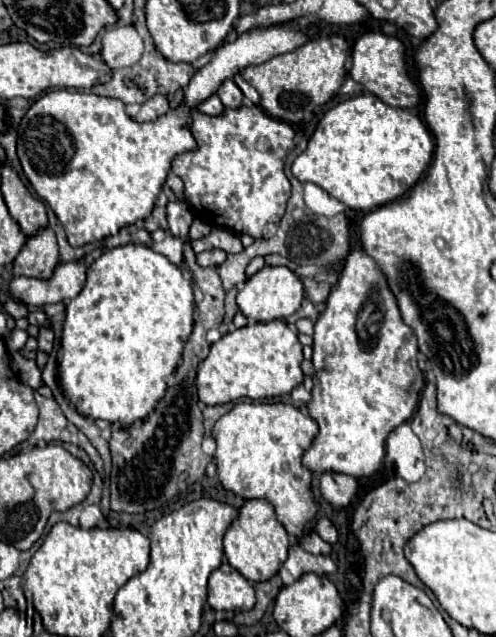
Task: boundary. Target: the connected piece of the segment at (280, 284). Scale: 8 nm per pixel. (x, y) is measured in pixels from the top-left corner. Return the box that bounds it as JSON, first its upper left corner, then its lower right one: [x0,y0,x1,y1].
[238,266,304,322]

